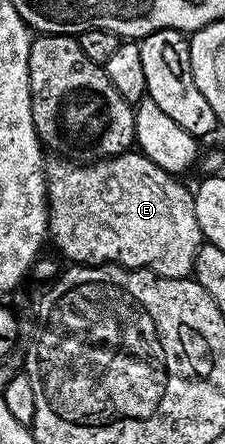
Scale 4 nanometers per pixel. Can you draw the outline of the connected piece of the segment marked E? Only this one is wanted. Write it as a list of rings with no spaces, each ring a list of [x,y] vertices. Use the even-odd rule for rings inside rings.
[[[140,151],[120,153],[103,161],[74,163],[69,159],[53,159],[44,166],[45,192],[49,207],[48,236],[74,266],[121,265],[125,269],[150,269],[167,279],[189,277],[195,255],[203,244],[195,215],[194,194],[180,185],[174,174],[147,159]]]

